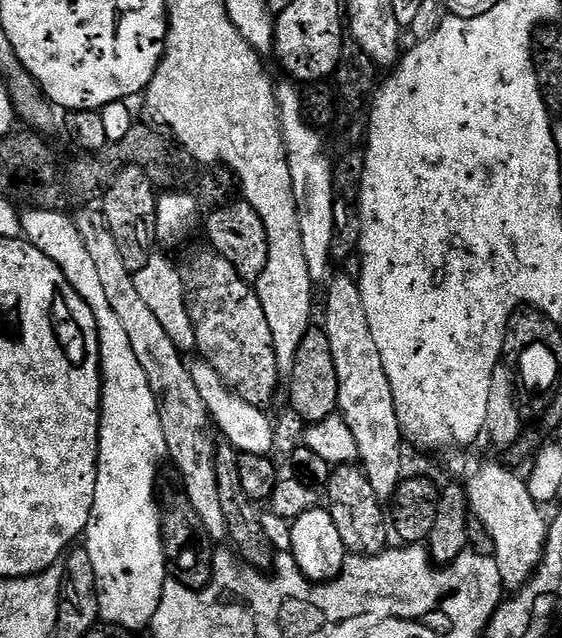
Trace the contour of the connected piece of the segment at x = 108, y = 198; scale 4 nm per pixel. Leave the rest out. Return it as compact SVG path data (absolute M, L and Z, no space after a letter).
M124 166L122 170L113 178L113 182L107 185L105 191L102 193L101 211L105 222L109 226L109 230L113 234L113 238L117 242L117 251L121 253L121 259L125 262L125 270L131 273L141 270L141 266L145 266L145 262L149 262L149 258L153 255L153 249L156 247L155 242L155 215L157 214L157 206L155 201L157 199L157 189L152 184L151 179L148 178L140 168L132 168Z

